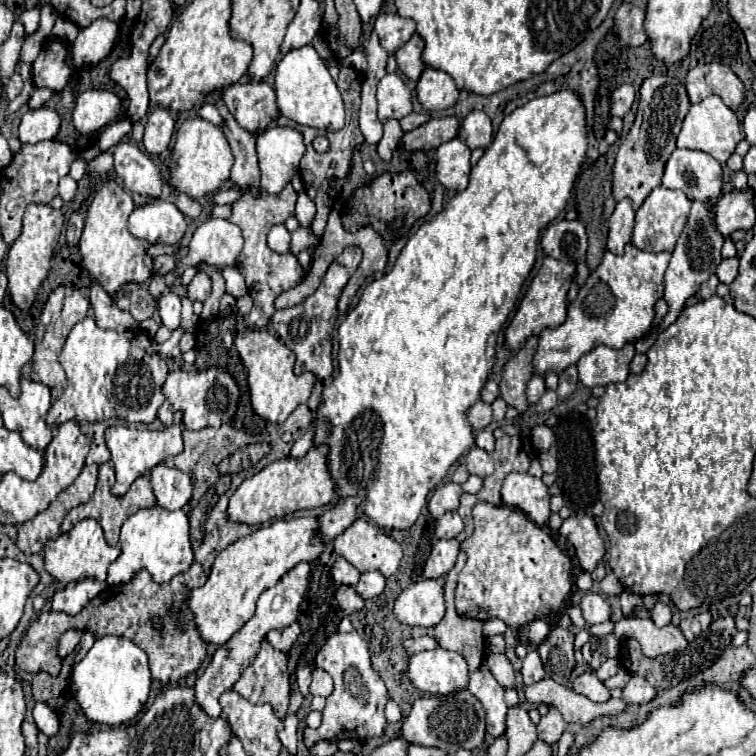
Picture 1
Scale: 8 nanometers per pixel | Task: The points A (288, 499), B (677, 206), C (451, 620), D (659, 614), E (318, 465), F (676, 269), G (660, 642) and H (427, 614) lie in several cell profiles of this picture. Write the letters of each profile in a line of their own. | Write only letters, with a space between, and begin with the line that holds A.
A E
B
C
D
F
G
H

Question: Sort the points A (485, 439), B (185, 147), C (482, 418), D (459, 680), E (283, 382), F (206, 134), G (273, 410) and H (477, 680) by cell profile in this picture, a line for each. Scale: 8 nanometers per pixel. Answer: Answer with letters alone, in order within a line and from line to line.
A
B F
C
D
E G
H

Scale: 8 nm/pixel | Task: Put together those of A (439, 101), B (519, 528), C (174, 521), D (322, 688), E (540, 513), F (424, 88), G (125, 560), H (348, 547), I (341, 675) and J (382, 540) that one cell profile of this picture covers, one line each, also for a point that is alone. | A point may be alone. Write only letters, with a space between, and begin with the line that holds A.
A F
B
C G
D
E
H J
I

